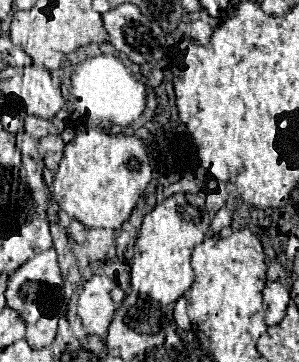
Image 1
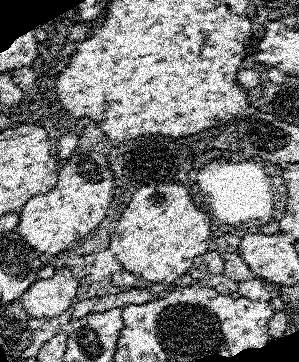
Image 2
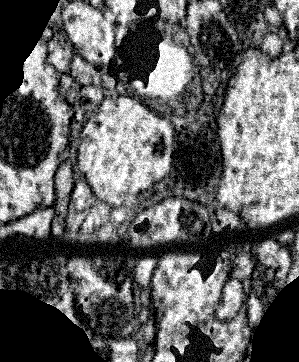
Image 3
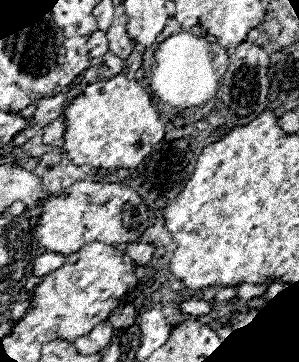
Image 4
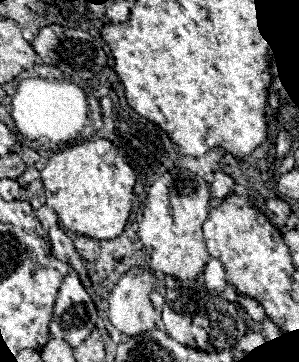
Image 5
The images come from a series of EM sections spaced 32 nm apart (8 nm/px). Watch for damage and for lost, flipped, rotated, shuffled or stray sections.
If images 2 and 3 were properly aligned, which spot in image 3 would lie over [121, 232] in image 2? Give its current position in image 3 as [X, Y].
[128, 191]

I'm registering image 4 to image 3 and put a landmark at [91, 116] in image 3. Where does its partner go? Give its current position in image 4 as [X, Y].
[100, 81]

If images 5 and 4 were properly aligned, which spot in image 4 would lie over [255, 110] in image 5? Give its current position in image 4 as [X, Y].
[220, 273]

